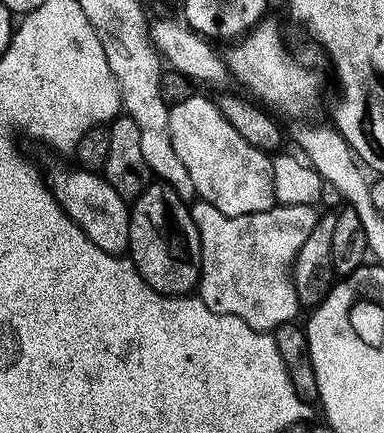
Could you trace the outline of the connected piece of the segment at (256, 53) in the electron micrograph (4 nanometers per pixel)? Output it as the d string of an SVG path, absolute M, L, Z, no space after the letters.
M271 20L259 22L247 34L226 50L229 71L244 82L253 82L260 93L259 101L269 107L277 106L284 114L300 114L307 106L312 106L320 98L320 78L312 70L307 70L300 62L295 62L284 47L280 26Z

